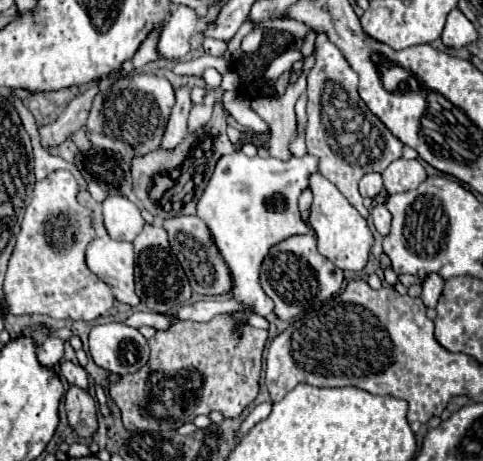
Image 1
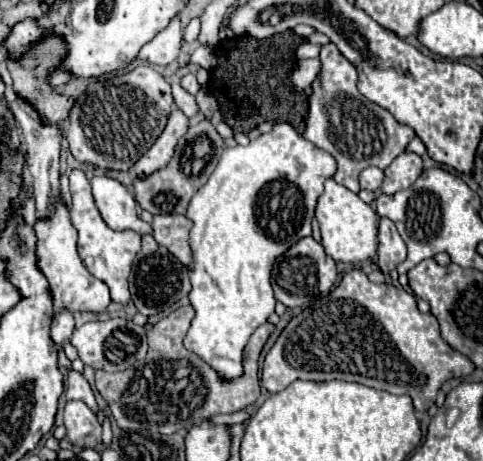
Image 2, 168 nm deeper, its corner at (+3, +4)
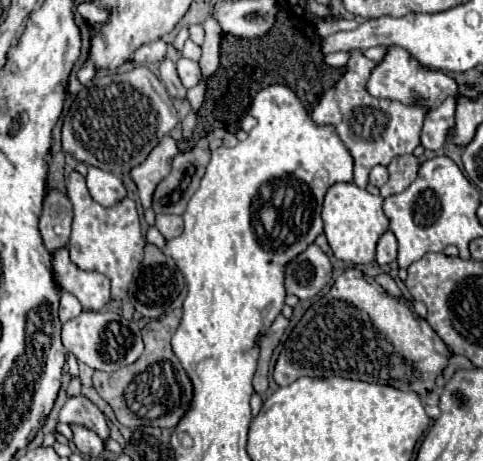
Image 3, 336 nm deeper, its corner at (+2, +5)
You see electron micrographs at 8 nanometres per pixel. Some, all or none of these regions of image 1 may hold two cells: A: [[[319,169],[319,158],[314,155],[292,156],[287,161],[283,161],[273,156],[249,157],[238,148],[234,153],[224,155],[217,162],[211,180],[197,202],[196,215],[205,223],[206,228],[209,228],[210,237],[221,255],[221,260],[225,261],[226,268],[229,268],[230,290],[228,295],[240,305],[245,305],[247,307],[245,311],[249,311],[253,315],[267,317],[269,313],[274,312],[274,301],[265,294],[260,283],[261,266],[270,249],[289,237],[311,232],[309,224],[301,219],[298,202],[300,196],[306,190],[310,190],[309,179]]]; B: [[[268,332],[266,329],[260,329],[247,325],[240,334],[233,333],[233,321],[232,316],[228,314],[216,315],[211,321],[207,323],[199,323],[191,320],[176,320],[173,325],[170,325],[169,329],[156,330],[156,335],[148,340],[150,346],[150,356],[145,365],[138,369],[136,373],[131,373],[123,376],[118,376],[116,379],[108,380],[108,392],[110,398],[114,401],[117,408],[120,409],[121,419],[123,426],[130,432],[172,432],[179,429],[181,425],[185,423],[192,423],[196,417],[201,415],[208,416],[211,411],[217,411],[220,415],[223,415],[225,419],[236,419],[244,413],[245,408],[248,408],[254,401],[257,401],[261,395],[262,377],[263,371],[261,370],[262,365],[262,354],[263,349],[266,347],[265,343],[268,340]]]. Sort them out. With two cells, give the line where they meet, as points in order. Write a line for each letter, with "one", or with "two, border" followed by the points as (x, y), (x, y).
A: one
B: one

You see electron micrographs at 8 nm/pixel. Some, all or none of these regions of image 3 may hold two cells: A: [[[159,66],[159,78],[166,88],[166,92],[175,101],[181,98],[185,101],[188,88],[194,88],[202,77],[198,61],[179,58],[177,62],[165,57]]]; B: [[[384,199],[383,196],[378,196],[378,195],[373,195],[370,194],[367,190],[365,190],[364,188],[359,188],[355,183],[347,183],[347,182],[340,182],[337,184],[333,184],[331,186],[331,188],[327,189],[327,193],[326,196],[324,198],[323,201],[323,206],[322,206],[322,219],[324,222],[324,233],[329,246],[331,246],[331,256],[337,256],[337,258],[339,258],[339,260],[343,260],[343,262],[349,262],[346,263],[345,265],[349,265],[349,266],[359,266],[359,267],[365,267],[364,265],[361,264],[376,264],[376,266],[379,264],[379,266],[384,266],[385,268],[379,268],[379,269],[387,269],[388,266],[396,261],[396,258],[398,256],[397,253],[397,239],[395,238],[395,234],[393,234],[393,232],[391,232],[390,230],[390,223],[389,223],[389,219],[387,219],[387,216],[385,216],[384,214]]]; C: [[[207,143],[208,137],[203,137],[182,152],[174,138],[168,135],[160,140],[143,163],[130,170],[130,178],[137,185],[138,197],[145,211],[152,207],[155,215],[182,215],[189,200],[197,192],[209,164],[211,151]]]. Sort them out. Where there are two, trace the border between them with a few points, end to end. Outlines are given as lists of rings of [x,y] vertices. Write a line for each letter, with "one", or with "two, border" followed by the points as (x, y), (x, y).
A: two, border (176, 62), (175, 69), (178, 78), (186, 89)
B: two, border (389, 229), (376, 242), (375, 263)
C: two, border (180, 151), (171, 160), (170, 171), (154, 189), (151, 196), (152, 206)

